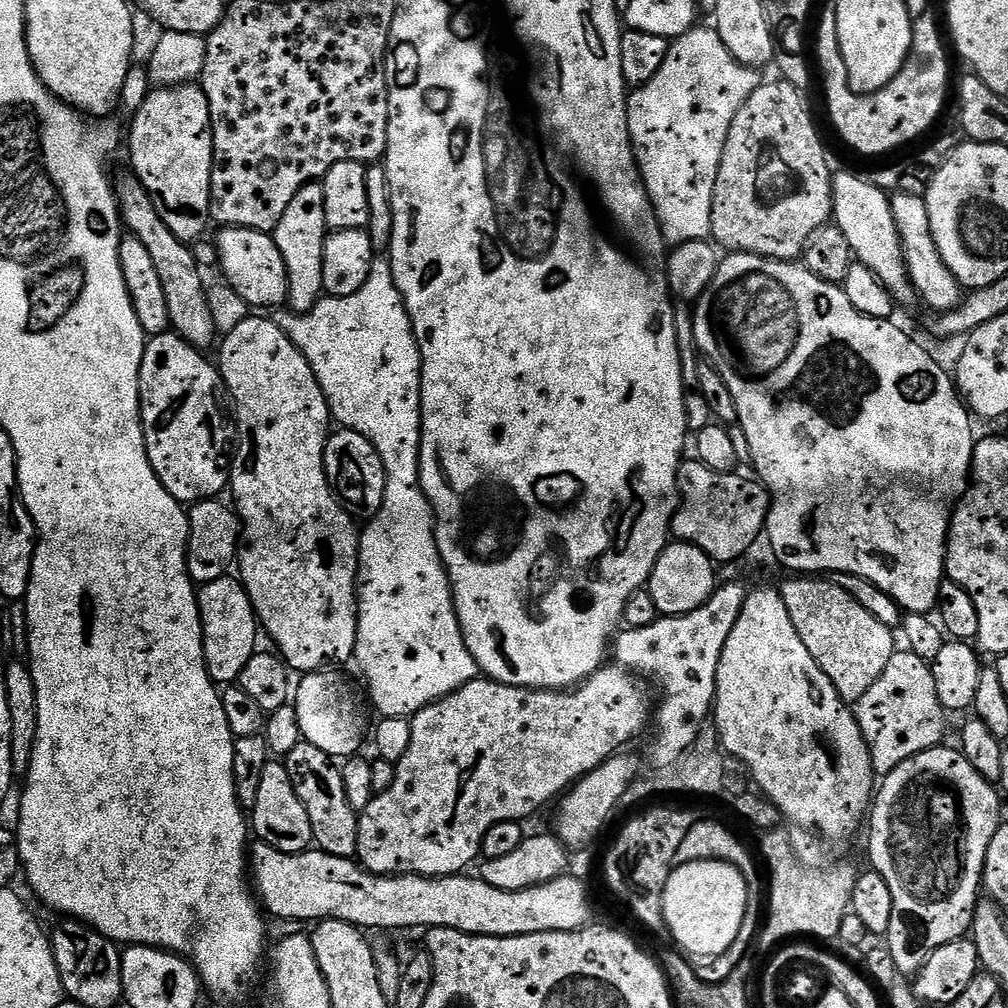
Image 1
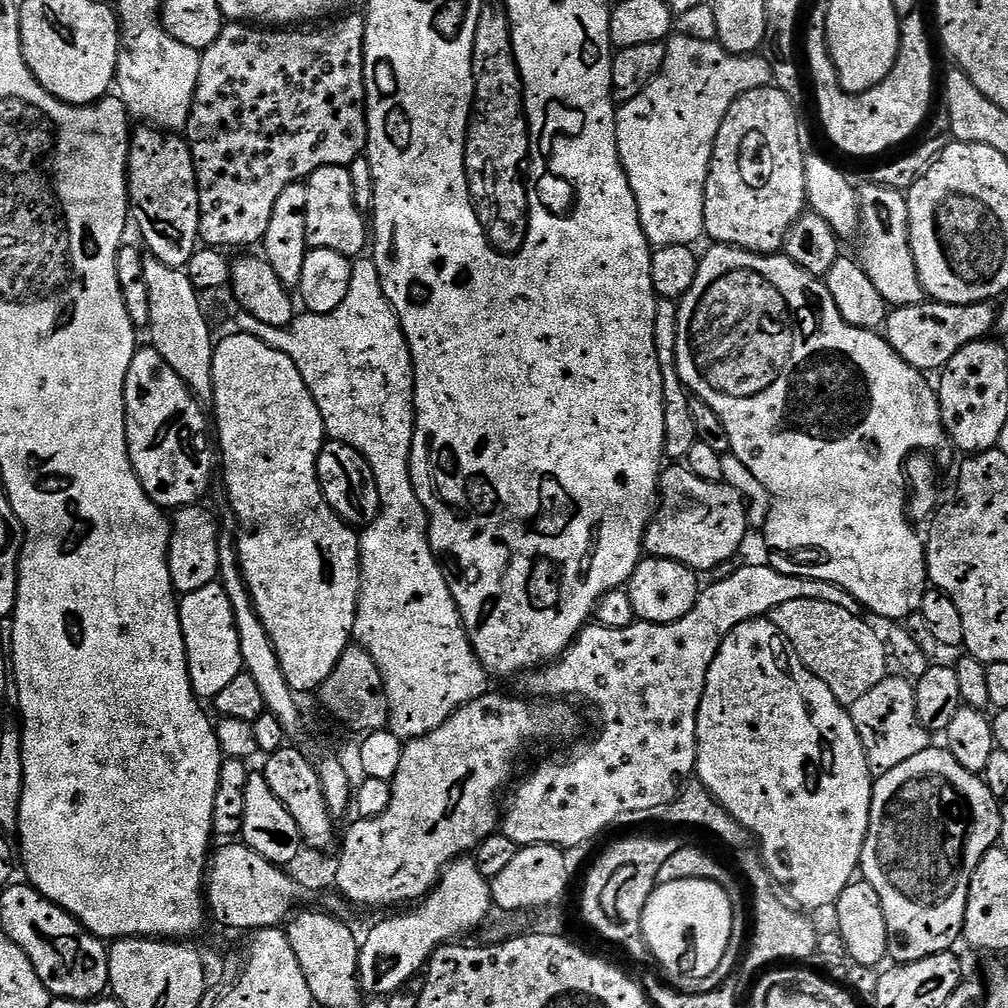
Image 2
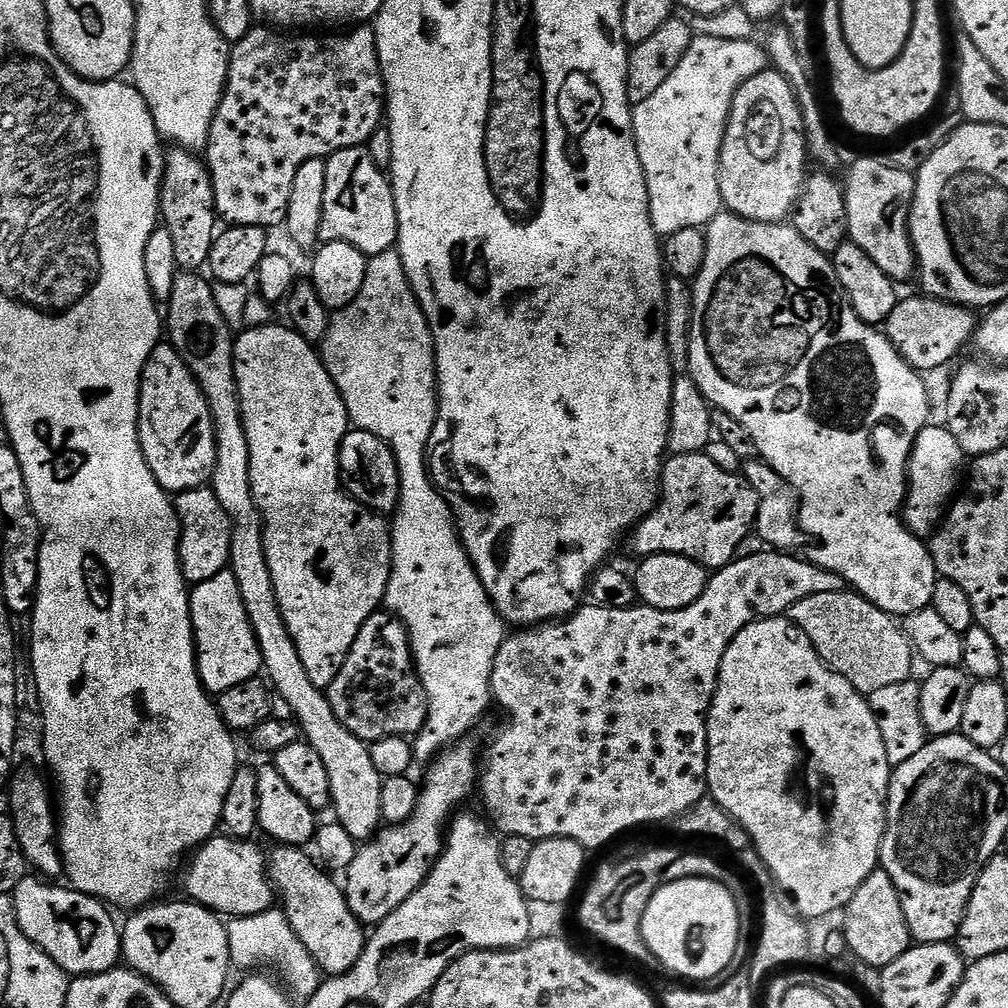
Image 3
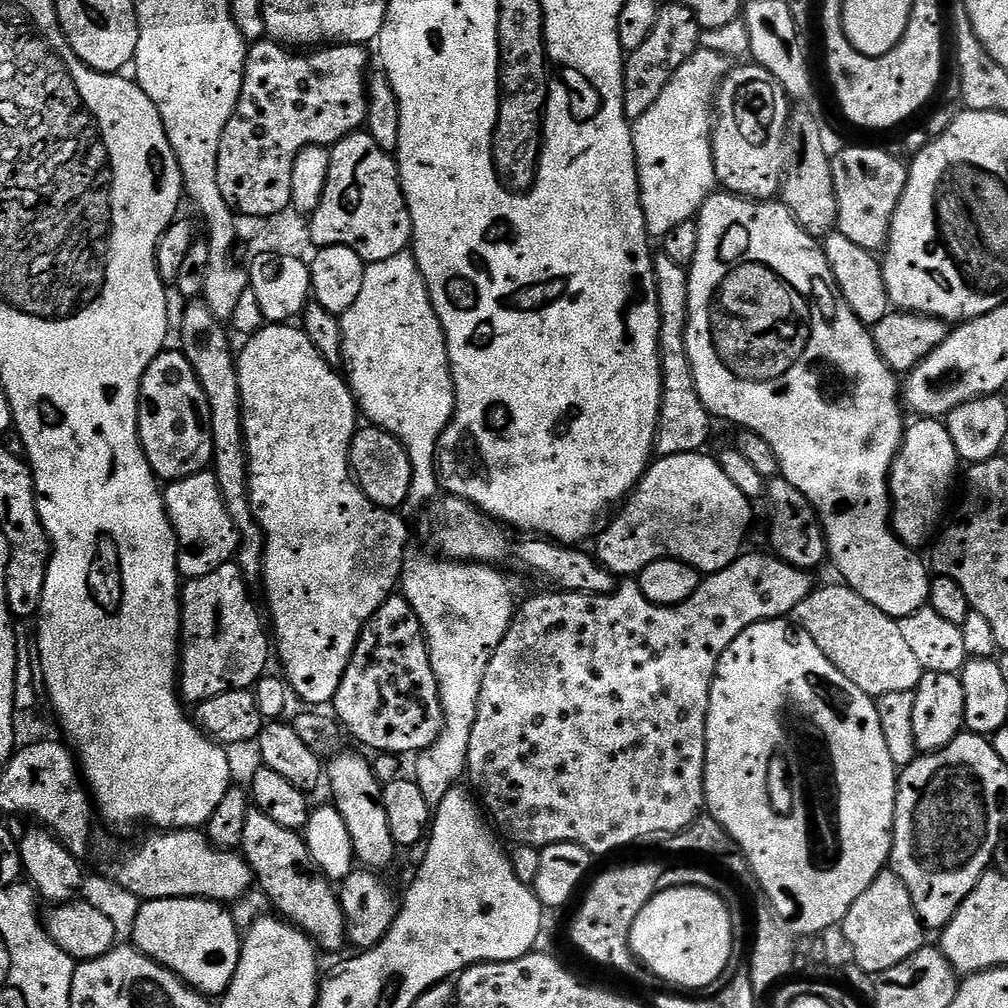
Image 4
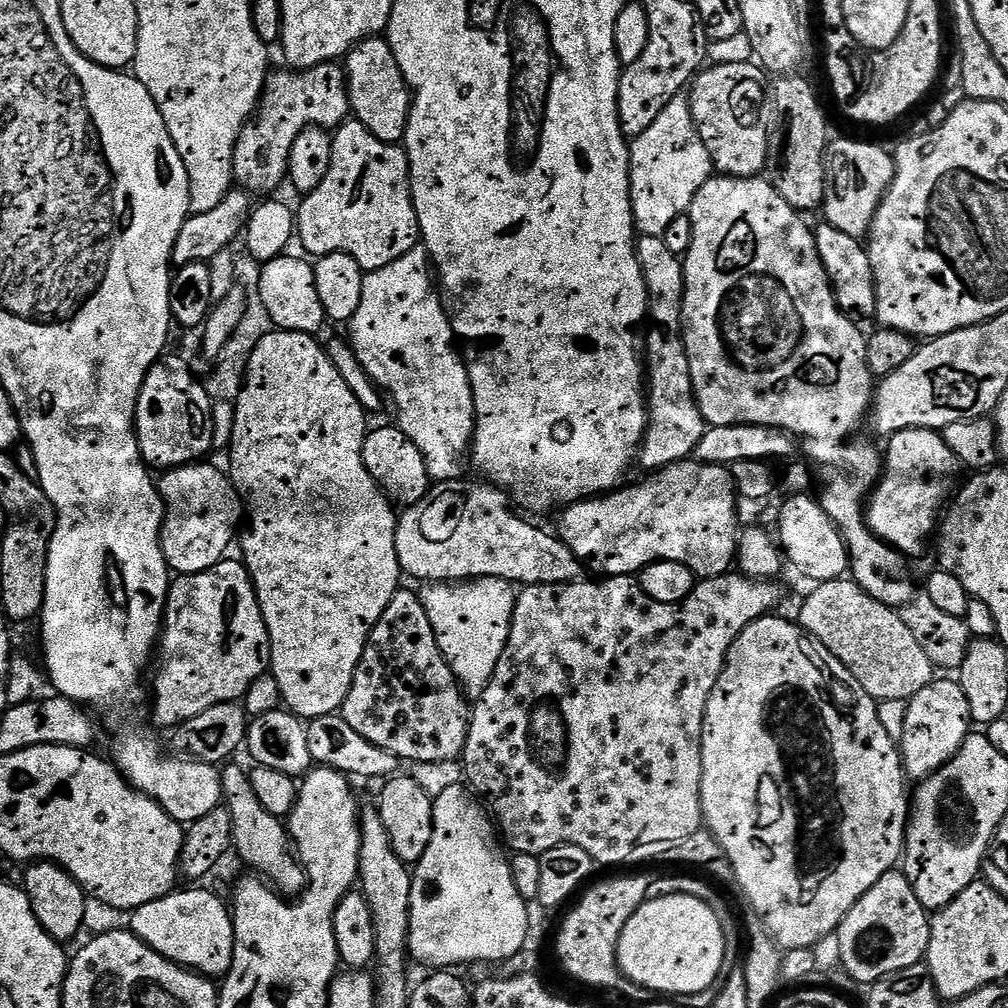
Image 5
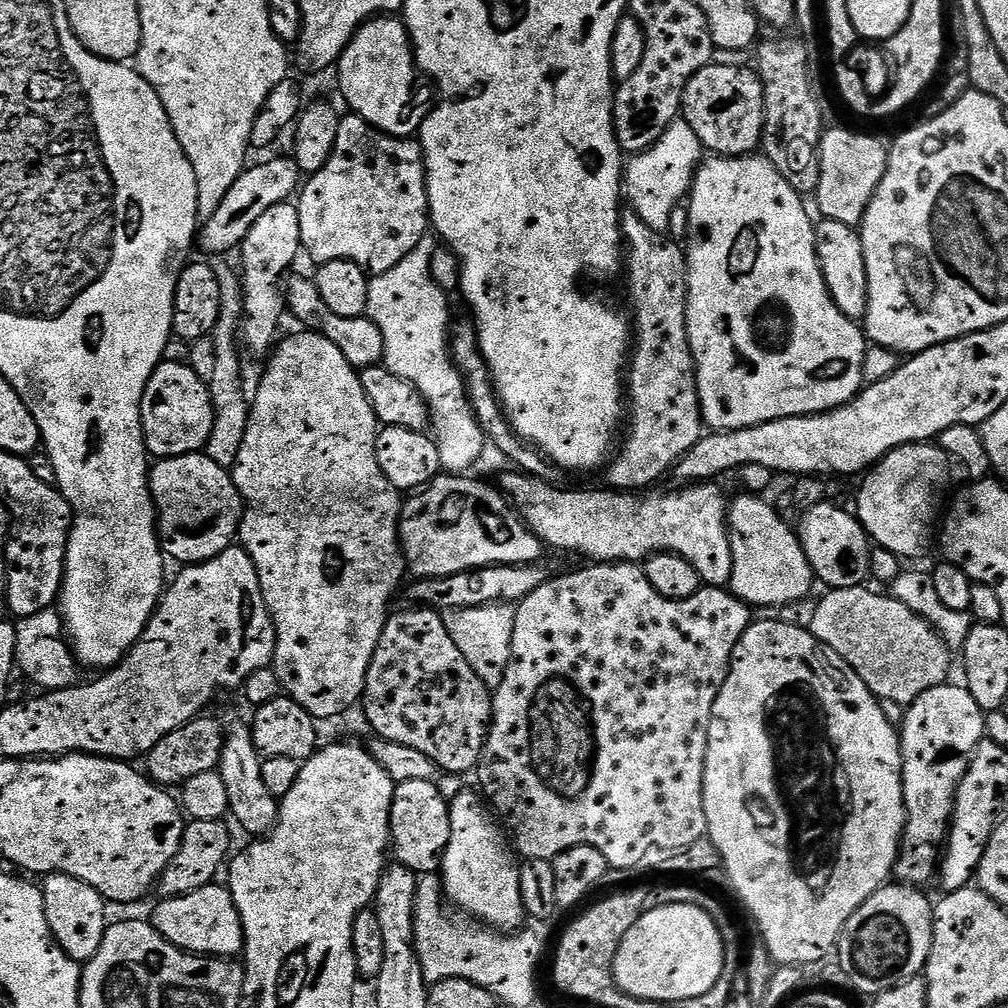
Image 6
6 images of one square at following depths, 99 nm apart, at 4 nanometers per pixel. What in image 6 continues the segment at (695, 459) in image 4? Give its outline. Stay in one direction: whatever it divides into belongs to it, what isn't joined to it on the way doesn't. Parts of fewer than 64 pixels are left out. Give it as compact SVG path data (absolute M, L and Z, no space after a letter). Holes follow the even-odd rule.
M511 470L498 481L498 487L513 505L518 509L520 517L524 519L528 529L531 530L536 537L540 539L541 544L549 549L561 548L564 552L577 552L580 556L589 556L587 559L592 562L601 564L618 564L621 562L643 562L649 556L658 552L671 552L674 556L681 556L686 562L690 562L690 566L694 566L694 570L698 570L701 581L709 588L722 588L732 583L732 567L734 566L734 558L731 556L731 540L728 537L728 510L729 497L724 497L724 492L719 488L716 482L692 482L681 492L656 492L657 490L637 490L635 492L618 492L615 490L603 490L604 492L563 492L563 487L550 484L547 480L540 480L536 476L527 475L519 470Z

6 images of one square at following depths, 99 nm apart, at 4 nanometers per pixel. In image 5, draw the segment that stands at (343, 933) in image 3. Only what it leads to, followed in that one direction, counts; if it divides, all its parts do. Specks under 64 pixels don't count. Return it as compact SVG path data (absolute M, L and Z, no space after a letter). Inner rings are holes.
M224 768L222 772L224 782L224 800L232 815L232 839L235 851L252 868L258 868L281 893L303 893L310 883L310 877L305 865L299 859L292 857L293 845L290 843L290 832L285 821L266 810L266 806L258 798L252 788L252 781L236 768Z

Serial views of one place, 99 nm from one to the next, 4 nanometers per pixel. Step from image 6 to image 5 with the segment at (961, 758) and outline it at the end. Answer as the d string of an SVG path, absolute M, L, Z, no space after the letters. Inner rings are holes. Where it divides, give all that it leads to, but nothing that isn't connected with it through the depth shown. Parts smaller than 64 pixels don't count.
M933 679L908 701L906 734L898 742L909 781L923 782L933 776L943 764L958 754L962 742L973 731L970 704L959 679Z

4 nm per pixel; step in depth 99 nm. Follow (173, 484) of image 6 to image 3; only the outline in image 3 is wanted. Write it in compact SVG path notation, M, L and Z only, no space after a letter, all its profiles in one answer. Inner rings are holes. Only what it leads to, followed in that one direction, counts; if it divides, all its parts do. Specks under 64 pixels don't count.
M208 486L179 493L174 503L176 514L180 518L180 565L185 581L195 586L228 568L232 520L226 510L222 510L222 502L218 502Z

